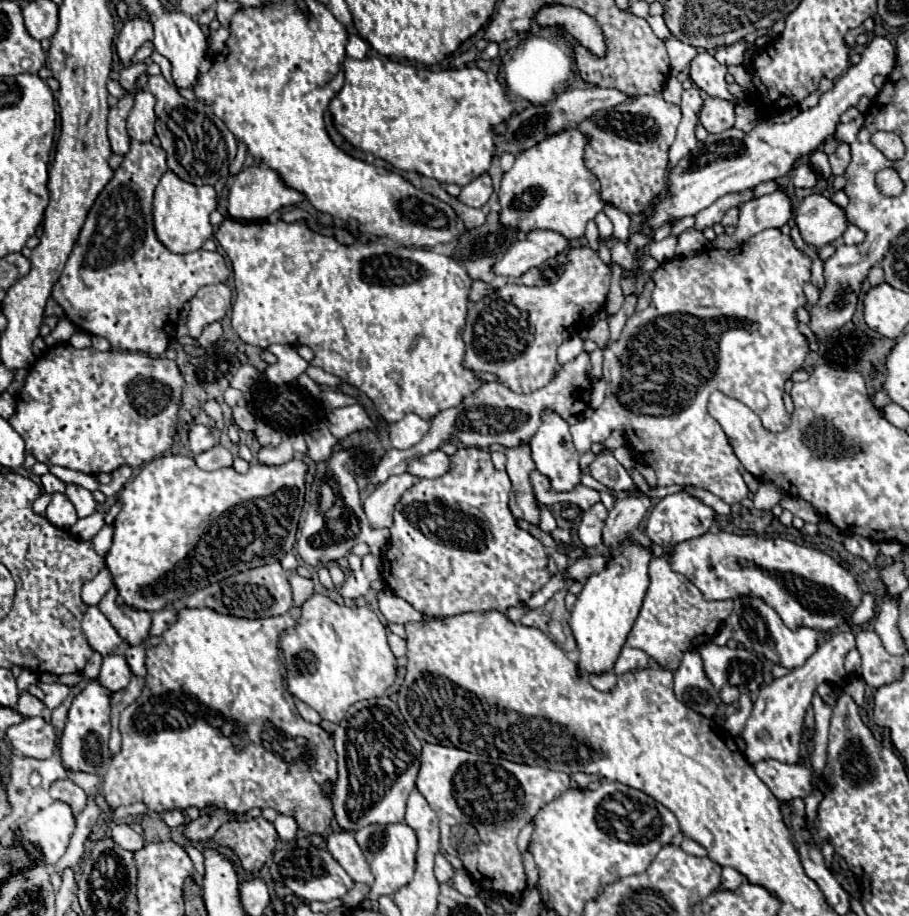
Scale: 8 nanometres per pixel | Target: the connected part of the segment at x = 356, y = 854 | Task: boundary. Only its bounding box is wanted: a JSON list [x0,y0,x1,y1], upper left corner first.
[327,831,373,883]

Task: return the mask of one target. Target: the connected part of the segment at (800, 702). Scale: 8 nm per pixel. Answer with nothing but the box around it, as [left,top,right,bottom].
[737,631,855,764]

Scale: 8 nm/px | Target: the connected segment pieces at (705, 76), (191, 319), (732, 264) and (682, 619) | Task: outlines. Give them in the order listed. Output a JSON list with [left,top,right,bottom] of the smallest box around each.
[[689,51,735,103],[187,283,231,339],[571,229,811,505],[627,555,733,673]]

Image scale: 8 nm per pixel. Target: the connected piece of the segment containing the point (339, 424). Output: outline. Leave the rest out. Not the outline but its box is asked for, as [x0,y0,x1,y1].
[327,405,375,439]

